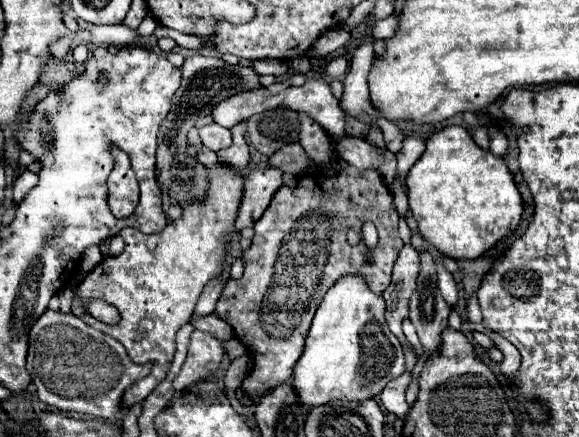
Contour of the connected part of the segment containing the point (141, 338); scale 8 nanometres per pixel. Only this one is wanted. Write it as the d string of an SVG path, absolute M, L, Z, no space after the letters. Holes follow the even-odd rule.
M216 162L206 166L208 172L208 192L204 198L196 198L182 204L182 216L172 220L158 234L142 234L138 228L124 228L120 236L124 238L124 252L118 256L106 256L78 286L78 300L72 302L72 314L80 316L88 326L116 338L128 352L130 360L136 364L152 362L148 376L136 380L122 402L126 406L140 404L168 374L176 352L176 332L180 326L190 322L196 300L202 288L222 274L224 258L232 238L234 222L238 216L238 206L244 196L244 176L230 164ZM82 298L104 298L114 304L120 312L120 324L108 326L96 320L84 306ZM142 318L154 320L150 332L138 332L138 322Z

